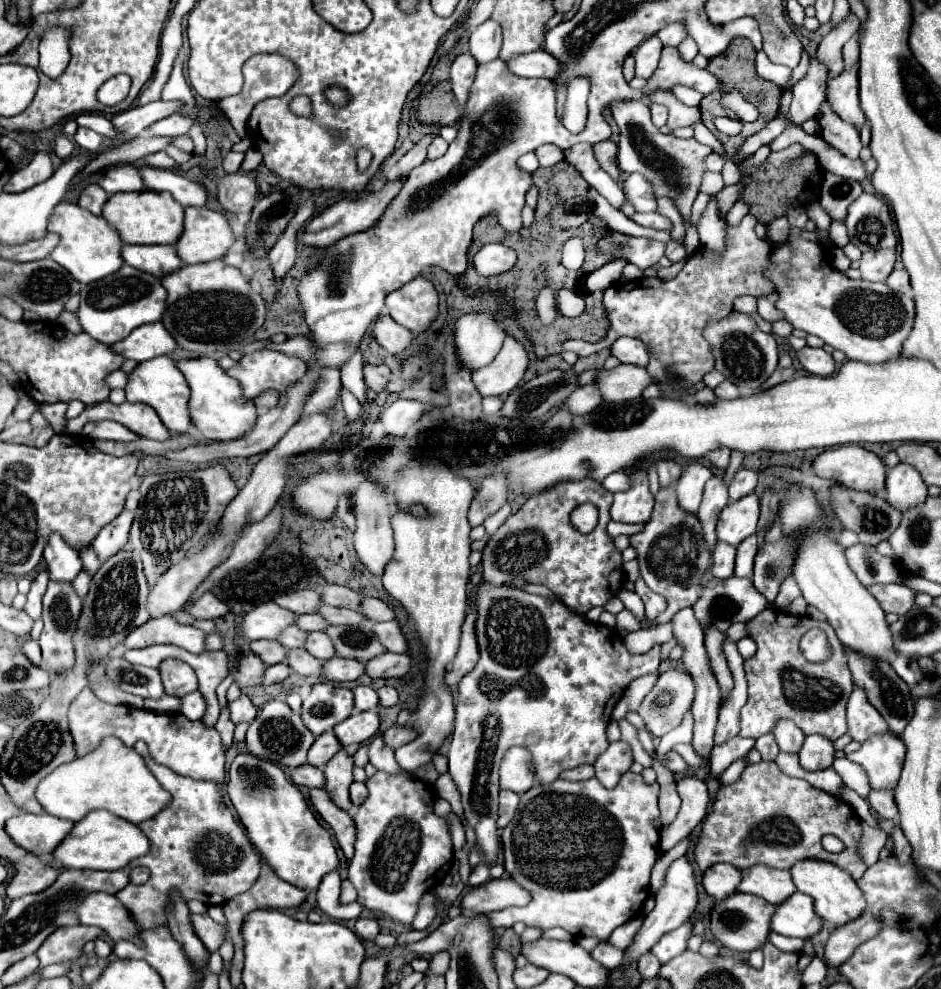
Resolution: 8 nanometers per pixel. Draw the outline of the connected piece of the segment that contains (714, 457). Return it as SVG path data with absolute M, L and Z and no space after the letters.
M716 448L716 452L708 452L708 460L710 460L716 468L724 470L724 468L728 466L728 462L730 462L730 450L728 450L728 448Z

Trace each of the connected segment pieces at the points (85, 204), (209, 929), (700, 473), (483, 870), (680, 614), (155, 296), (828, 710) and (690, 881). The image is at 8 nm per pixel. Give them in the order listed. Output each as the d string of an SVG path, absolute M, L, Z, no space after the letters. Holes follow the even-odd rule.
M88 184L88 186L82 190L78 204L80 204L82 208L88 208L92 214L100 216L100 214L102 214L102 206L106 204L108 198L110 198L110 196L108 196L98 184Z
M192 914L192 924L210 952L216 952L224 944L224 938L228 934L228 928L224 924L214 922L208 914Z
M690 460L684 466L682 476L676 482L676 492L678 492L678 502L686 512L696 514L696 508L700 506L700 500L702 500L704 484L710 478L712 478L712 470L698 460Z
M476 864L468 876L468 886L480 886L484 882L490 880L490 874L488 874L488 866L486 864Z
M682 608L672 616L672 628L674 628L674 638L676 642L684 648L684 656L682 662L686 666L686 672L692 676L694 686L696 686L696 696L694 696L694 704L692 704L692 714L694 714L694 740L692 746L696 748L696 752L704 758L710 756L710 750L714 746L714 726L716 726L716 718L718 718L718 708L720 708L720 688L716 682L716 676L712 672L710 660L708 660L708 652L704 646L704 630L698 624L692 608Z
M124 264L116 274L88 284L80 292L80 308L78 308L78 318L84 328L92 338L104 342L104 344L114 344L124 340L134 328L142 324L152 324L162 320L164 308L166 308L166 292L160 280L152 274L140 272L128 264Z
M764 610L748 620L748 636L758 644L758 652L744 662L748 680L748 702L740 712L740 738L760 738L768 734L778 718L790 718L808 736L820 734L828 740L838 740L846 734L846 704L854 682L846 666L844 650L828 622L812 620L810 616L790 616L782 610ZM810 628L822 628L832 646L832 656L826 662L808 662L800 652L800 636Z
M686 856L674 860L668 870L666 870L666 878L664 884L660 886L660 890L656 892L656 908L644 918L644 924L640 928L640 932L636 934L636 940L630 948L626 948L626 956L624 956L624 964L638 960L642 954L646 954L658 940L662 934L676 930L678 926L682 926L684 922L690 920L690 916L694 914L698 904L698 890L696 890L696 882L694 882L694 870L692 864Z

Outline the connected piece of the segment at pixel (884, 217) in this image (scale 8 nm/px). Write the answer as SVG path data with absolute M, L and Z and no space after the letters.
M864 192L848 208L846 228L850 242L862 252L896 246L896 230L890 216L890 208L880 194Z

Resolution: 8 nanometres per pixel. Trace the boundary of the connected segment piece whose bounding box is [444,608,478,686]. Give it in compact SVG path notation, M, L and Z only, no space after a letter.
M472 608L466 616L466 622L462 626L462 642L458 649L458 654L452 662L452 670L446 672L446 686L458 686L462 676L470 672L476 662L478 662L478 646L476 646L476 636L474 636L474 620L476 620L476 610Z

